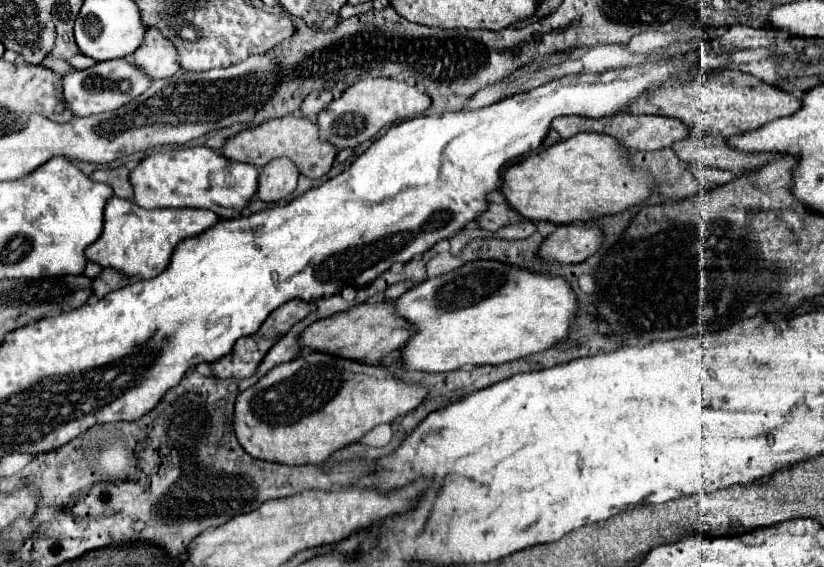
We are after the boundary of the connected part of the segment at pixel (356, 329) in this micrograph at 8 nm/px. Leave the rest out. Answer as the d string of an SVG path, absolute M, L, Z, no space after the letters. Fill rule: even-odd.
M394 301L358 303L348 311L312 323L302 333L302 347L310 347L314 351L330 351L332 355L346 355L346 359L362 359L362 363L380 363L388 353L402 349L414 333L416 327L396 315Z

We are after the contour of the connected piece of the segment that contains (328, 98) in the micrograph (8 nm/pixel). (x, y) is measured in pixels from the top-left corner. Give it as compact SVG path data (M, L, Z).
M314 91L314 93L310 93L310 95L304 99L300 111L302 111L306 117L318 115L322 109L326 109L326 107L332 103L332 99L334 99L334 95L332 95L330 91Z

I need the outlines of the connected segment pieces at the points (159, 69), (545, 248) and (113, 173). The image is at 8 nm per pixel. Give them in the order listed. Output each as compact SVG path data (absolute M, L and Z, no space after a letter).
M154 27L146 31L142 45L130 55L130 61L142 69L148 79L166 79L178 71L174 45Z
M590 223L560 225L540 247L540 257L558 263L580 263L592 257L604 243L600 227Z
M124 165L122 167L116 167L116 169L100 169L100 171L94 171L90 177L94 181L112 185L116 197L122 197L122 199L132 199L134 197L134 189L132 189L132 183L130 183L130 171Z

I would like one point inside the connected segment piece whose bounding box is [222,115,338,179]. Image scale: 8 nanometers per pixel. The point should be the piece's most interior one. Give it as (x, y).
(295, 137)

